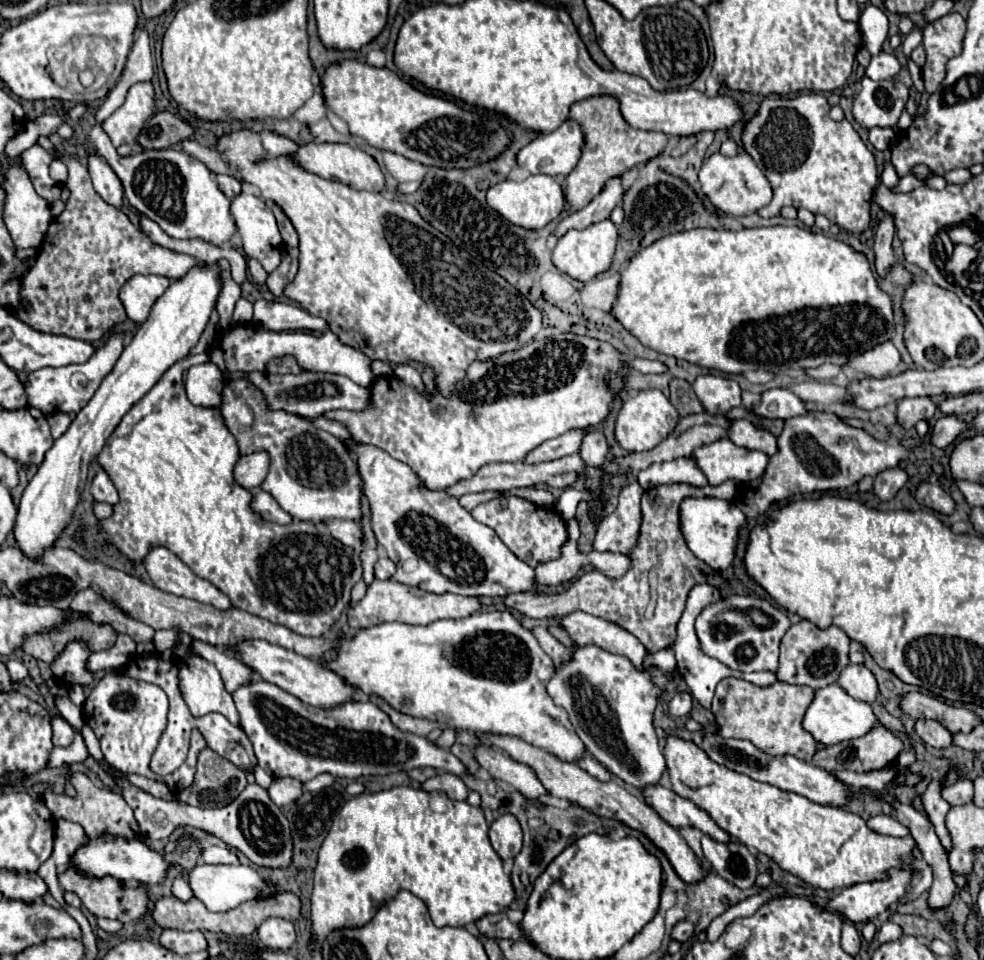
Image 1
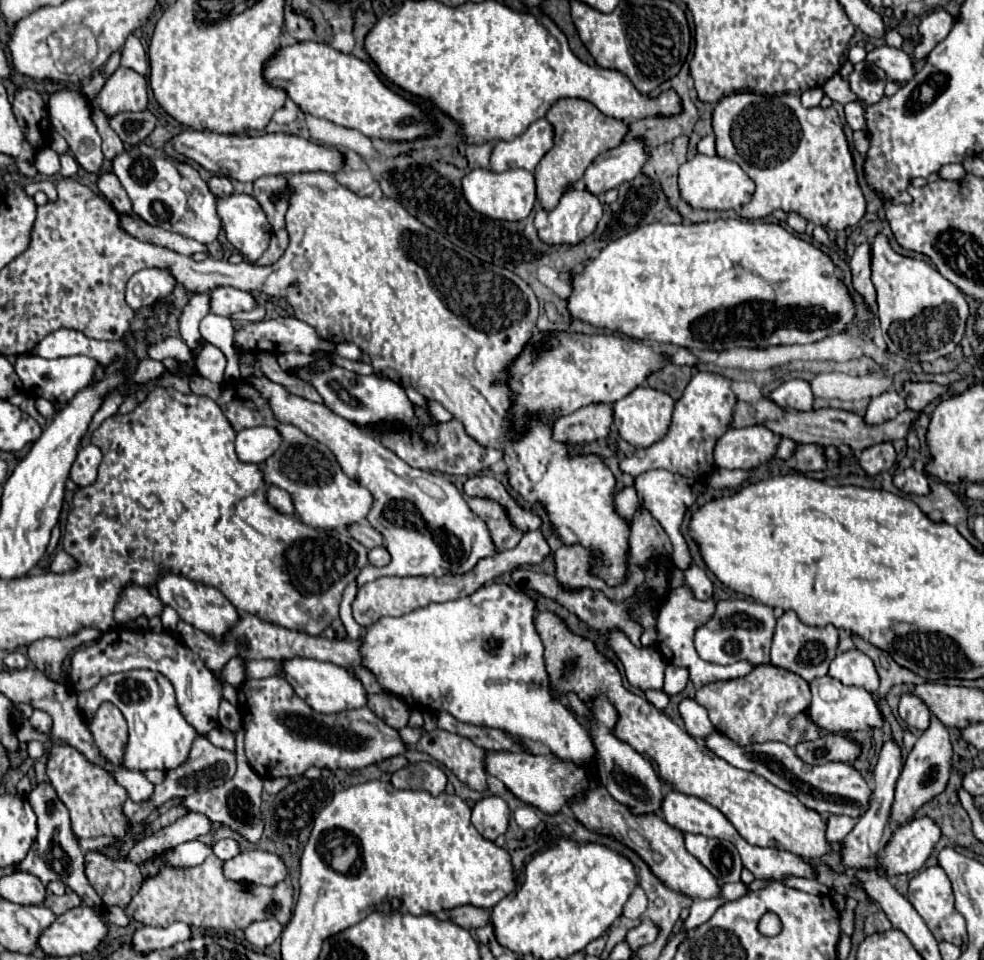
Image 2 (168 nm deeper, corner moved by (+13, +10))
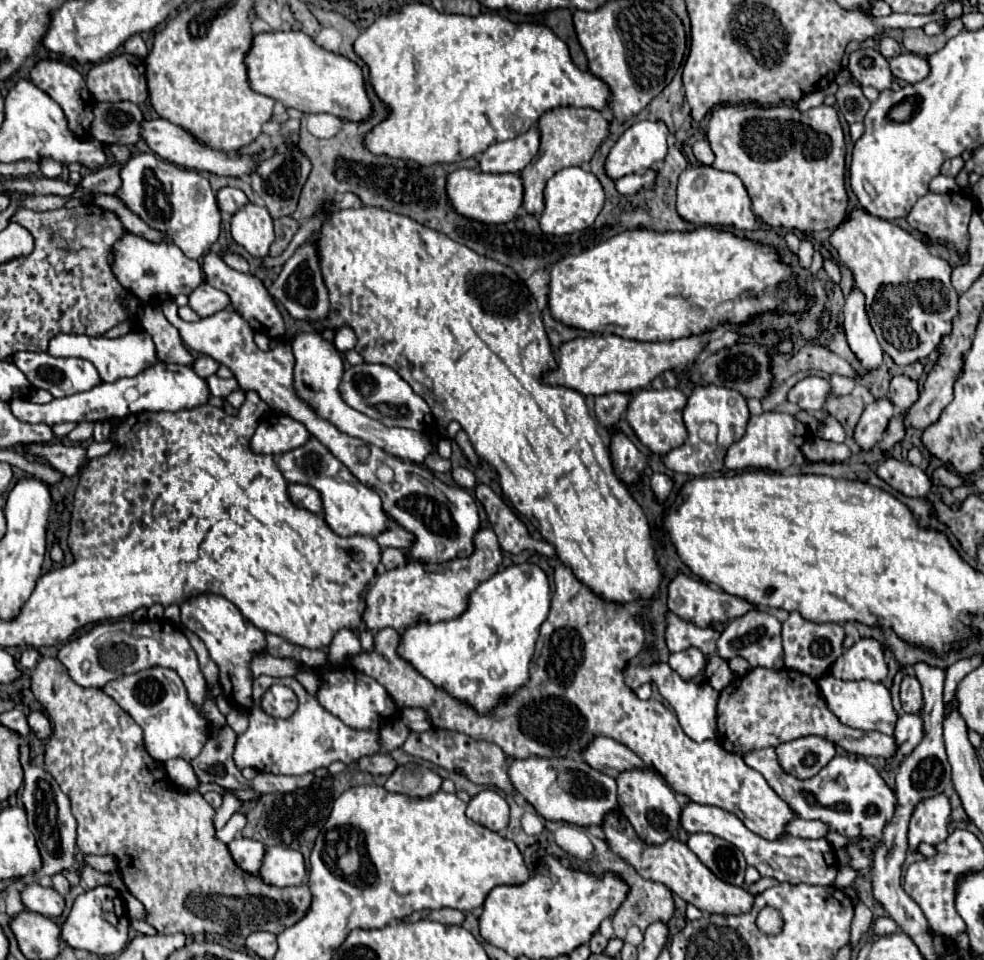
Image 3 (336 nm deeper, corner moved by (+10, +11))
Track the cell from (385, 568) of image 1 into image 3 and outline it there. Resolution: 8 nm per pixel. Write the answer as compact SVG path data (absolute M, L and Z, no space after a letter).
M382 549L382 557L380 563L384 565L384 569L394 569L404 565L404 551L402 549Z

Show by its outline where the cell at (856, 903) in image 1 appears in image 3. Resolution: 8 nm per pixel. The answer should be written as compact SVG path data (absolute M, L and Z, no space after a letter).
M938 795L938 797L932 797L930 801L922 801L922 805L918 805L918 809L912 813L912 821L910 821L910 831L908 831L910 853L918 853L918 845L922 841L932 845L942 843L948 837L948 823L950 823L950 803L946 795Z

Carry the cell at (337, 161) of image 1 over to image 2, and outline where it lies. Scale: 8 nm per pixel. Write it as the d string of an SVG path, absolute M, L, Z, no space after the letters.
M183 130L171 138L171 146L175 152L195 160L205 170L235 178L239 182L253 182L261 176L269 174L297 174L297 172L337 172L343 164L343 156L335 148L325 148L317 142L293 136L293 134L263 134L263 136L247 136L247 134L215 134L215 132L197 132Z

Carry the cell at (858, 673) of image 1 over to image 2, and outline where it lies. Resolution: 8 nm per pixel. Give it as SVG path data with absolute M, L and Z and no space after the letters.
M857 648L837 654L829 666L829 676L841 680L847 686L861 686L869 692L877 692L879 688L879 676L873 660Z

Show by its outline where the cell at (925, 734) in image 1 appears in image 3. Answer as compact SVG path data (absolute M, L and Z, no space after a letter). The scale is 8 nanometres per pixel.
M914 673L904 675L902 685L900 685L900 701L906 713L918 715L918 711L922 711L922 691L920 691L920 683L914 677Z

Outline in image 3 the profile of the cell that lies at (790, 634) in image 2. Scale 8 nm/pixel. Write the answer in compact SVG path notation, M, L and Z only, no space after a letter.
M792 611L790 617L782 623L782 645L784 645L784 665L788 669L800 671L818 679L828 673L834 661L842 655L844 629L838 623L812 623L800 617L798 611Z

